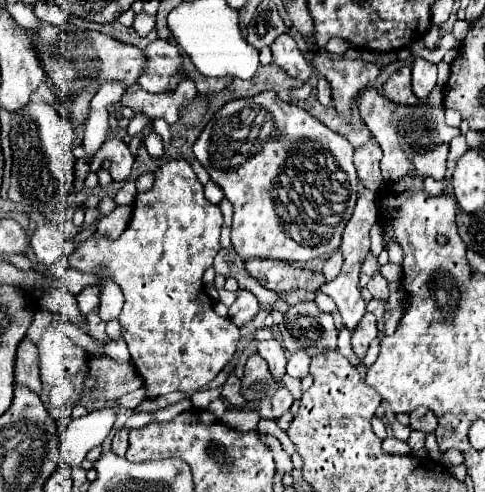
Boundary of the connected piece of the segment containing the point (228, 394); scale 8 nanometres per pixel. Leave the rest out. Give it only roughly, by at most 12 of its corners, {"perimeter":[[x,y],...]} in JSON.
{"perimeter":[[229,376],[223,384],[223,398],[233,406],[245,404],[239,378]]}

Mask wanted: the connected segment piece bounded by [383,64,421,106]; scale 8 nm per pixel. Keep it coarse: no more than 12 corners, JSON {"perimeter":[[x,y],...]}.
{"perimeter":[[411,66],[383,86],[383,96],[401,106],[419,106],[411,90]]}

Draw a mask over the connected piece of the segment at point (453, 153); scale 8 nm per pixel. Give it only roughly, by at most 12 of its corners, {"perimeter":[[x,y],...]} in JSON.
{"perimeter":[[463,136],[449,144],[449,170],[453,170],[457,158],[467,152],[467,142]]}

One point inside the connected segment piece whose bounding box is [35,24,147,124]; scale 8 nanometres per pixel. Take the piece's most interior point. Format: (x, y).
(78, 61)

